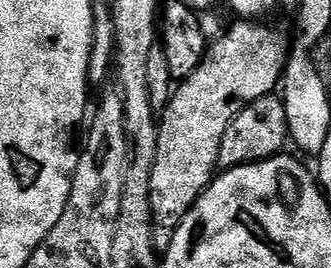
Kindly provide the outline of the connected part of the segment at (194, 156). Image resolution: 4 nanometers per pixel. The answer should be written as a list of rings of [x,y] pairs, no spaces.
[[[243,18],[225,36],[220,36],[208,45],[208,53],[202,58],[198,70],[190,74],[190,78],[179,81],[175,85],[170,102],[162,109],[162,119],[158,130],[158,158],[154,166],[154,174],[150,174],[150,206],[152,207],[152,223],[159,231],[156,234],[157,249],[166,250],[172,241],[172,233],[176,231],[182,218],[198,202],[214,179],[220,162],[222,138],[226,134],[226,126],[238,115],[243,105],[254,102],[263,96],[271,96],[281,87],[284,68],[288,65],[290,55],[290,36],[271,28],[268,22],[257,22]]]

